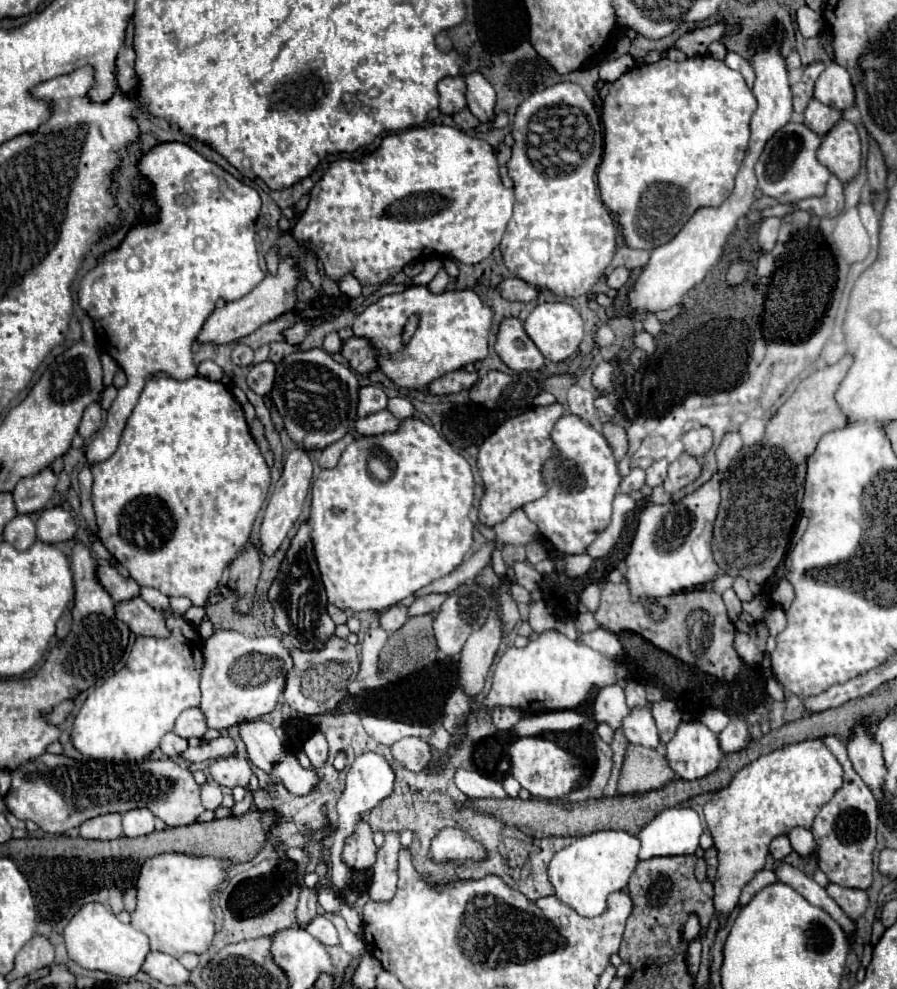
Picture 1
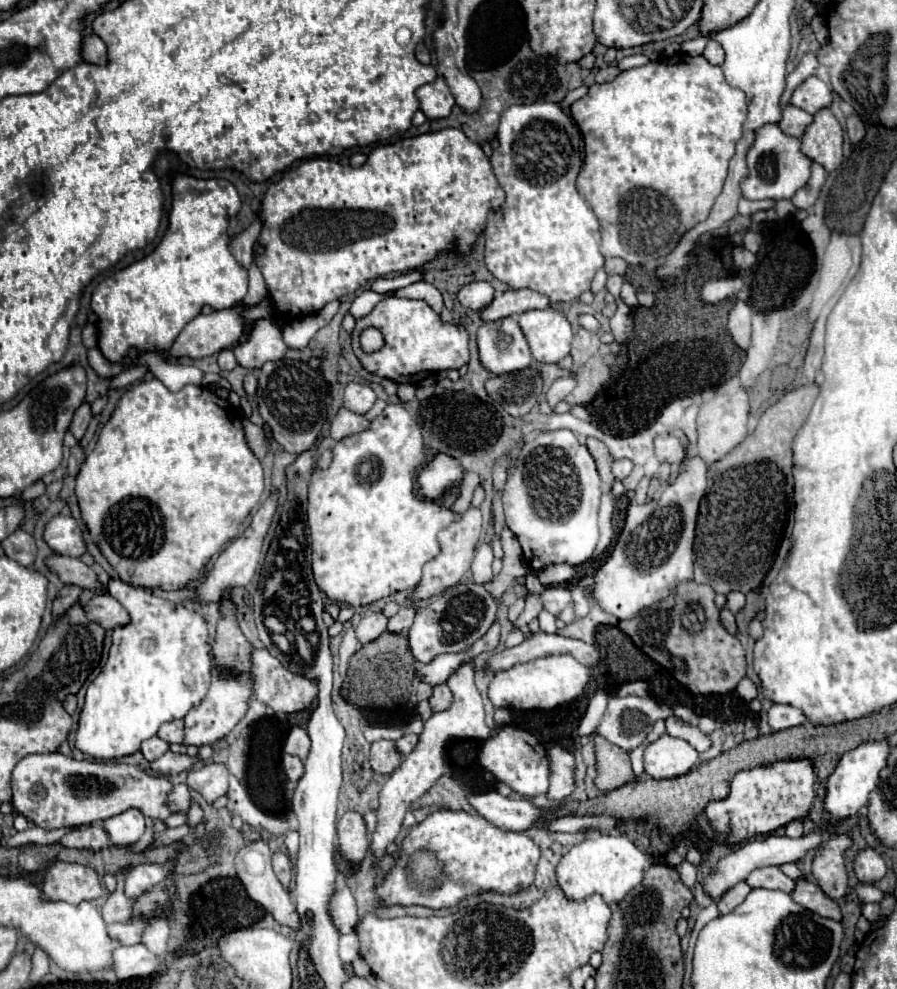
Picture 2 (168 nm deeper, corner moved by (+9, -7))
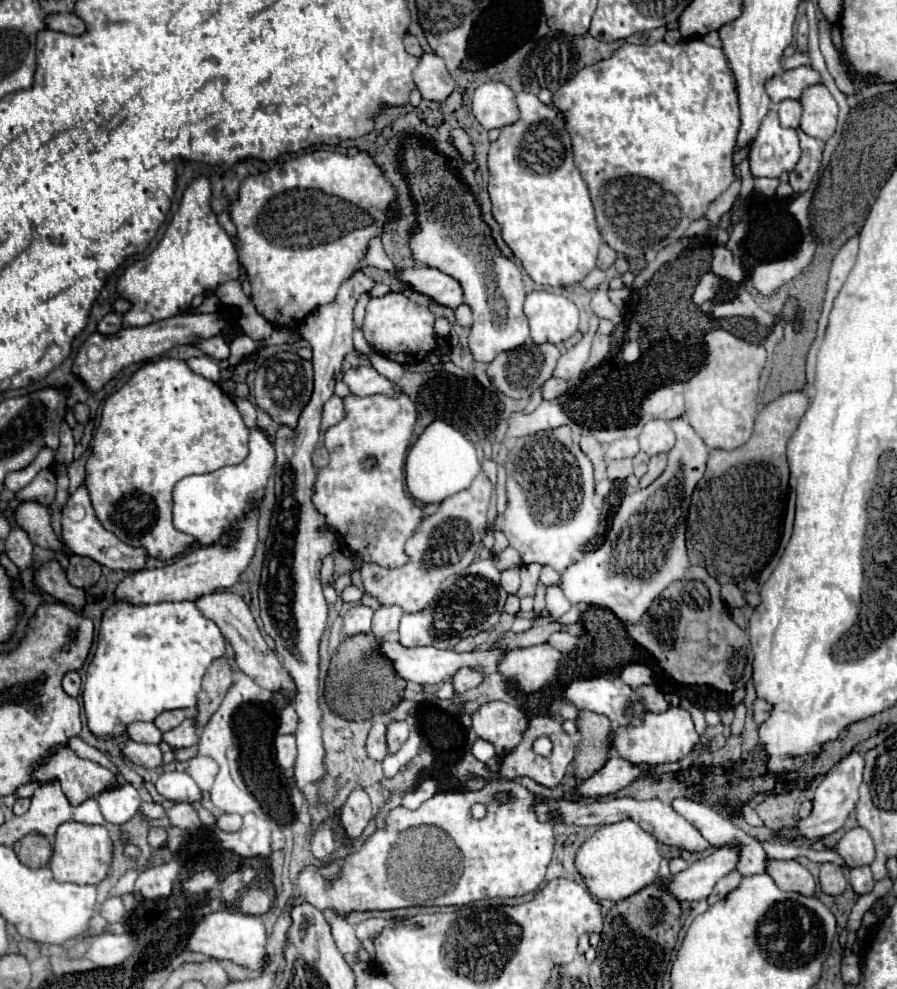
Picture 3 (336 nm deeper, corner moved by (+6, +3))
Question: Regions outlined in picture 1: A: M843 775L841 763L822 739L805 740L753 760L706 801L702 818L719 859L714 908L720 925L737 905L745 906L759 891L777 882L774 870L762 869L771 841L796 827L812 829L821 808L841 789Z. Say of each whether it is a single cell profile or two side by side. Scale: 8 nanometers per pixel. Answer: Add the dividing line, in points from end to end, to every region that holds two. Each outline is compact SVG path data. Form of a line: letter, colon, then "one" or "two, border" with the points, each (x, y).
A: two, border (762, 869), (759, 869), (744, 884), (738, 895), (738, 904)

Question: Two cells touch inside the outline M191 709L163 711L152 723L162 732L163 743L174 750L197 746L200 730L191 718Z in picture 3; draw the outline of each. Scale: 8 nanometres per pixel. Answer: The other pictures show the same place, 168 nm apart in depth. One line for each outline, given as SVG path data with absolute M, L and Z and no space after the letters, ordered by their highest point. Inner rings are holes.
M188 708L163 711L152 723L156 725L157 729L161 730L162 733L165 733L179 726L179 724L183 723L188 717L191 717L191 713L191 709Z
M188 717L179 726L162 733L161 741L167 743L174 750L181 749L181 747L191 748L192 746L197 746L199 733L200 730L194 724L194 719Z

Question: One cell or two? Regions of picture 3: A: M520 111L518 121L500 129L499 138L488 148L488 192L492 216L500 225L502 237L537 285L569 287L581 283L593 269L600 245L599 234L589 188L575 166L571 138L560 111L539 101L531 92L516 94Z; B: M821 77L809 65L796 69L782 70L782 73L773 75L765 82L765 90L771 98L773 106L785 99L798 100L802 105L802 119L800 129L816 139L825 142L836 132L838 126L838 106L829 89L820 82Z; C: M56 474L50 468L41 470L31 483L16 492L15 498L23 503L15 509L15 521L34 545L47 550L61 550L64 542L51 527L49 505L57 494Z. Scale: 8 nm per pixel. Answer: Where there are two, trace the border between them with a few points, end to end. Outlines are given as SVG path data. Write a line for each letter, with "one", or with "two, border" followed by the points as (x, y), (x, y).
A: one
B: two, border (819, 82), (809, 84), (801, 92), (799, 99)
C: two, border (23, 502), (25, 500), (36, 500), (47, 508)

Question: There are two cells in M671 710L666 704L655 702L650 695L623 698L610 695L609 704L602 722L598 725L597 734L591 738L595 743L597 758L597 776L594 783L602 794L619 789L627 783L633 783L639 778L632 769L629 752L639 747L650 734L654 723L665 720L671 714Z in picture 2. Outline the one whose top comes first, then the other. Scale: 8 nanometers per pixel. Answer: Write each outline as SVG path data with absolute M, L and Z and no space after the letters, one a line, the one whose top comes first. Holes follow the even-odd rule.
M610 695L606 713L602 717L602 722L598 725L597 734L610 741L613 745L620 747L623 751L631 752L639 747L650 734L654 723L665 720L671 714L672 709L666 704L655 702L651 696L647 697L617 697Z
M598 734L592 736L597 758L597 776L594 781L602 794L633 783L639 776L634 774L629 752L623 751Z

